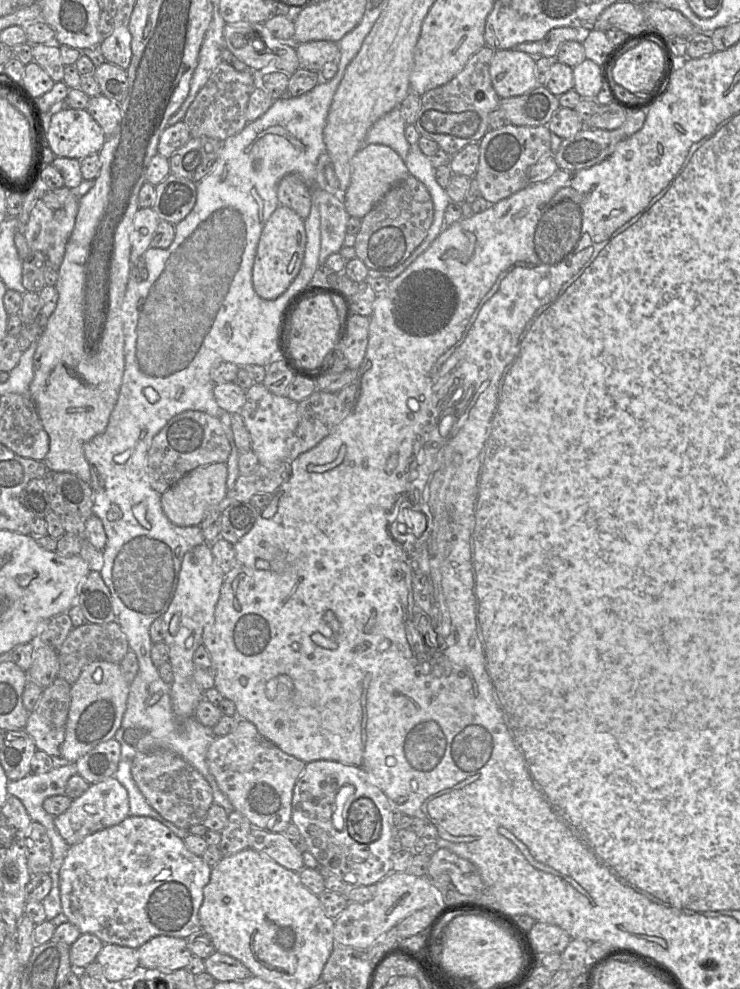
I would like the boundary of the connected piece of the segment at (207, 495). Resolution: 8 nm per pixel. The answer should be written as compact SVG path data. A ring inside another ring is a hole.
M211 463L197 467L183 476L161 494L161 506L165 516L180 527L199 526L211 510L227 501L227 467L225 463Z

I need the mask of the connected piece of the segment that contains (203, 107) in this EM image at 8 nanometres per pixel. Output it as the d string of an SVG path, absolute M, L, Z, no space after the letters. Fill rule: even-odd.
M222 61L199 90L183 118L191 137L224 141L243 130L248 123L246 108L255 88L254 71L238 71L231 64Z

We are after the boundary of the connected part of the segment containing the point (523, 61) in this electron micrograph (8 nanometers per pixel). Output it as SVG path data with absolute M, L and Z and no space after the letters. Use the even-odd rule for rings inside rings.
M515 49L495 50L490 63L490 77L494 90L500 99L523 95L538 85L536 58Z

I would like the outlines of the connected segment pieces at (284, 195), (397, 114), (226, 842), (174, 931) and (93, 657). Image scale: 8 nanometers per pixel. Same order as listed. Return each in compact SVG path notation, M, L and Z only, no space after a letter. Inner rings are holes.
M296 173L285 175L278 184L279 205L288 207L306 220L312 206L312 191L302 177Z
M396 107L374 123L366 135L365 144L388 146L404 160L410 149L405 137L406 126L400 107Z
M234 809L231 810L228 815L227 825L220 832L221 841L218 847L223 857L249 848L249 834L251 829L251 823L243 814Z
M129 815L119 824L97 831L69 847L59 871L62 913L81 934L93 934L104 944L137 949L156 936L187 938L202 931L199 909L211 870L201 856L190 852L183 839L163 823L147 816Z
M117 621L107 624L85 623L74 627L58 649L60 664L58 677L72 686L77 681L82 670L90 663L107 661L120 664L129 651L127 637Z

